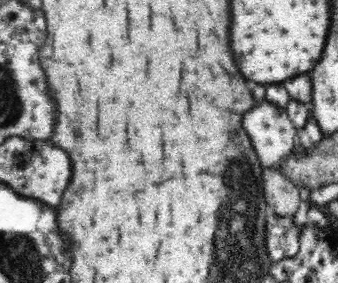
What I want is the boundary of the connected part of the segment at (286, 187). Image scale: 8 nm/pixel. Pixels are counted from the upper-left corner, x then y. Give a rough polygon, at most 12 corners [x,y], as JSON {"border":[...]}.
{"border":[[265,169],[263,189],[271,213],[292,219],[298,187]]}

